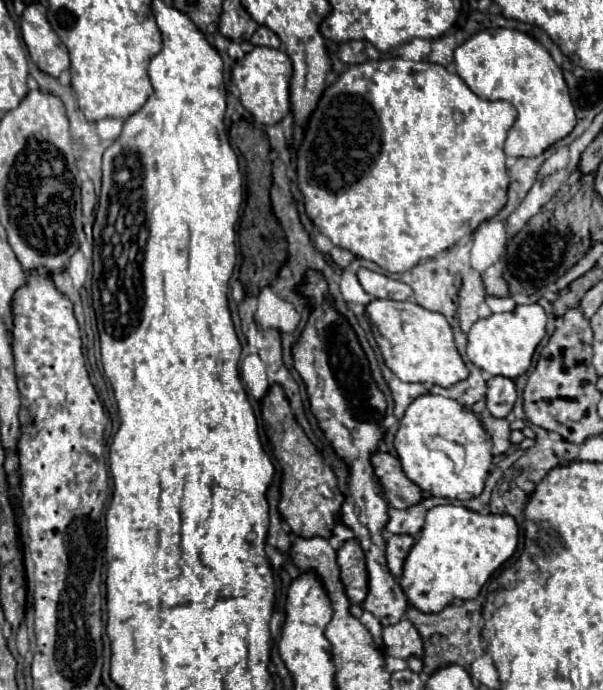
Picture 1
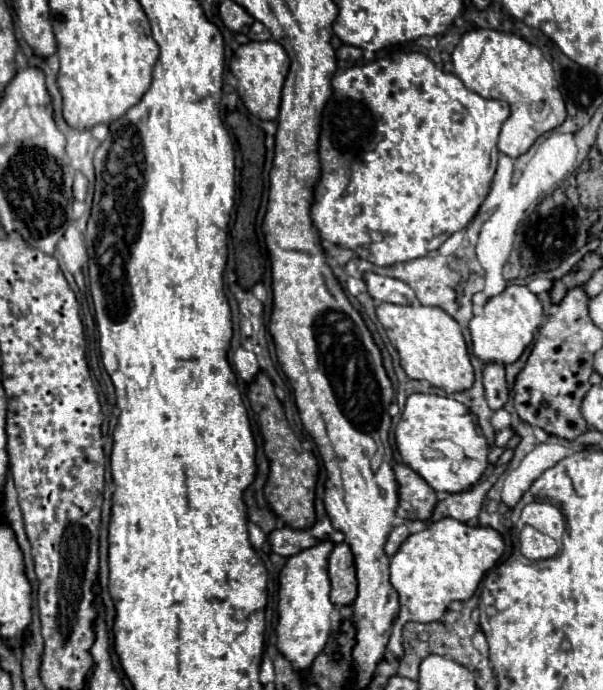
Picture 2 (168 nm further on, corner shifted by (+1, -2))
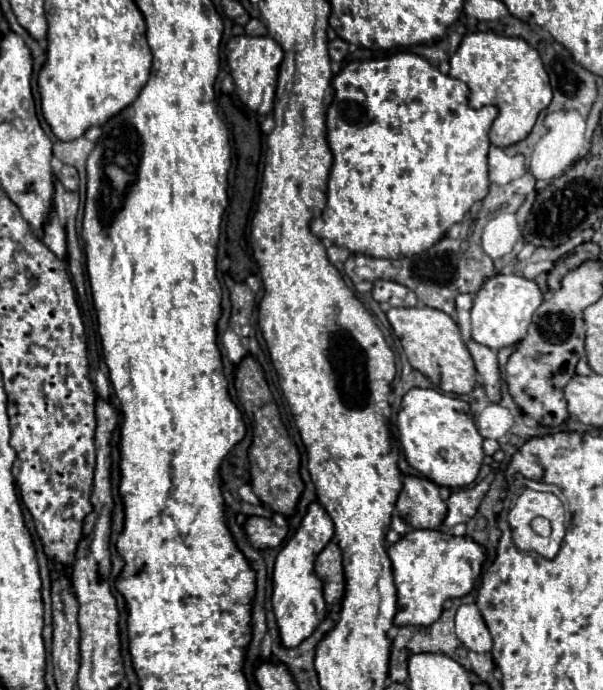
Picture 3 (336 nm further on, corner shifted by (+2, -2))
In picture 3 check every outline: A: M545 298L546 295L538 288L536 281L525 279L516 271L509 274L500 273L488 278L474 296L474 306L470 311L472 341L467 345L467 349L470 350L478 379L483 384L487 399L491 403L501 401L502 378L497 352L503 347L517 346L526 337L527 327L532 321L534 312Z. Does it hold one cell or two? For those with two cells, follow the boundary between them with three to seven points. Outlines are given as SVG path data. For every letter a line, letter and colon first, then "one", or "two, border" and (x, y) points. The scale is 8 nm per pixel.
A: two, border (472, 340), (479, 344), (484, 344), (496, 352)

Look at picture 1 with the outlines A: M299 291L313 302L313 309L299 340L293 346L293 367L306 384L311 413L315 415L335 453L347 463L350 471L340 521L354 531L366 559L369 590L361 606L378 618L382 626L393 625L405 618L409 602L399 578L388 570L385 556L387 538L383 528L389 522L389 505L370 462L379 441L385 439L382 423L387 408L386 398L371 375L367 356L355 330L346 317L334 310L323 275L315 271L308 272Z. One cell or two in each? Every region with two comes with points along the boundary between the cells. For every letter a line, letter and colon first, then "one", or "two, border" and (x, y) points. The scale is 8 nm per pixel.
A: one

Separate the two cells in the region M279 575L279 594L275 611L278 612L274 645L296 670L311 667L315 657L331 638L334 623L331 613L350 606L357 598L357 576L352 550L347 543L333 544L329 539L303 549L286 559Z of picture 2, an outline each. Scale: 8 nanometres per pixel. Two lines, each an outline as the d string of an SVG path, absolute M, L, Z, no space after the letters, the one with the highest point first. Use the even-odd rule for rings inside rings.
M319 540L318 544L303 549L287 558L279 575L279 594L275 611L278 612L274 645L296 670L311 667L315 657L331 638L334 623L331 625L331 613L336 609L330 601L331 585L328 574L328 557L333 549L333 541Z
M337 543L328 557L331 585L330 601L335 609L350 606L357 598L357 576L352 550L347 543Z

